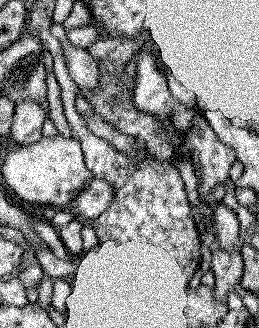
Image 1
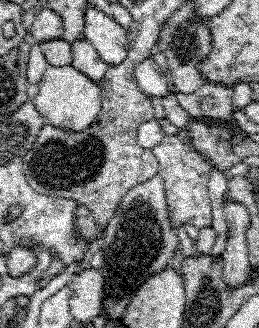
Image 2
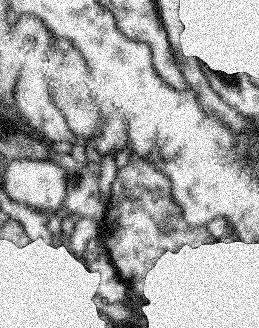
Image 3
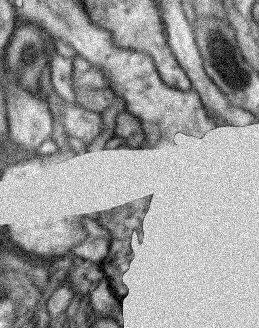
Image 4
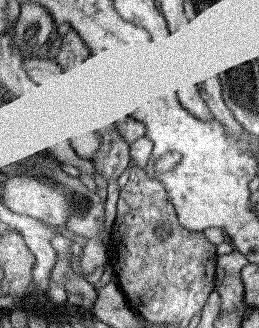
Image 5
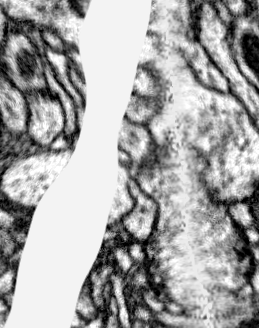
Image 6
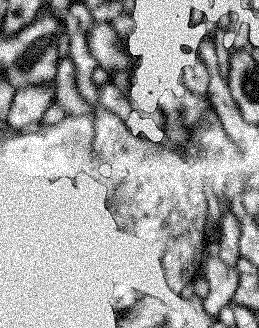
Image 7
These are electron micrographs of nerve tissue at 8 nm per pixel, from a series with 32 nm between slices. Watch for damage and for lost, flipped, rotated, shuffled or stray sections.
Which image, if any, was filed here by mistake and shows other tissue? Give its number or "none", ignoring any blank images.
2

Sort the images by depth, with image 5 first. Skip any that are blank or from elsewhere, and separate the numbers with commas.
5, 3, 4, 6, 7, 1

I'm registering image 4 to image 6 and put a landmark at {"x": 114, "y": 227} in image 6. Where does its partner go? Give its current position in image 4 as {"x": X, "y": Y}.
{"x": 67, "y": 256}

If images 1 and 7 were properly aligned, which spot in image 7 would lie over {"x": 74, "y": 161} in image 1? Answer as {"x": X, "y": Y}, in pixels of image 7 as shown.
{"x": 82, "y": 140}

